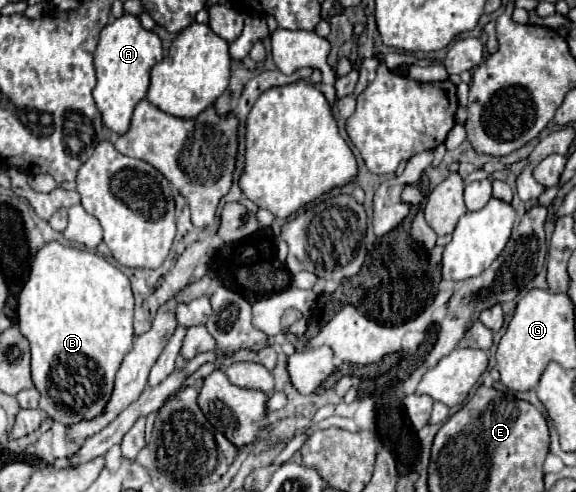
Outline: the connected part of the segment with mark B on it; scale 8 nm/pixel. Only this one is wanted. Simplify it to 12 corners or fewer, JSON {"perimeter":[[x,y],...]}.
{"perimeter":[[35,254],[17,322],[39,408],[101,416],[133,344],[129,278]]}

